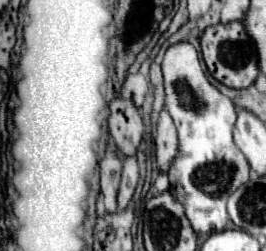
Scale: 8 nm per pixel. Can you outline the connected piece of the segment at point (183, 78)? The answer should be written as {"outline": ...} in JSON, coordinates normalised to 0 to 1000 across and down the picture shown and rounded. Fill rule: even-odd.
{"outline":[[[662,171],[624,203],[609,291],[624,442],[647,458],[677,554],[677,618],[632,681],[639,769],[692,817],[737,928],[842,920],[857,896],[850,801],[940,705],[940,657],[872,554],[887,426],[774,315],[744,211],[714,171]],[[684,371],[714,386],[714,410],[684,402]]]}

